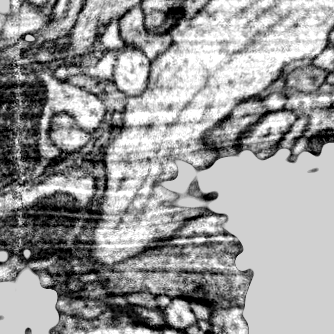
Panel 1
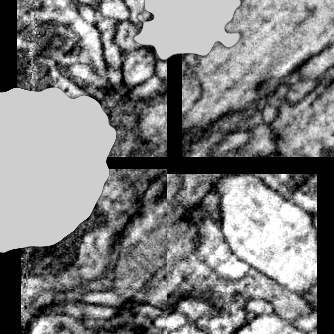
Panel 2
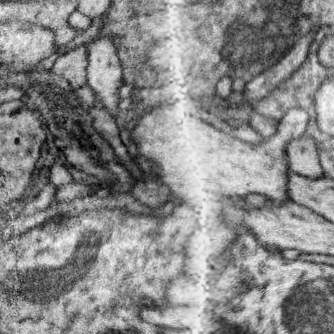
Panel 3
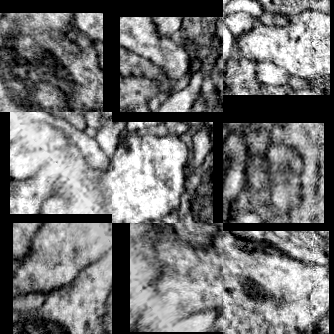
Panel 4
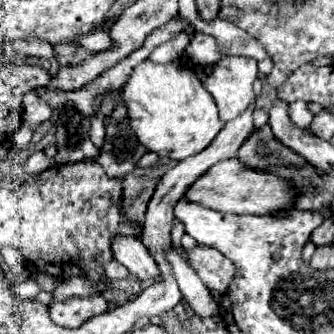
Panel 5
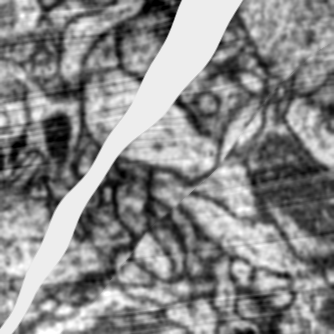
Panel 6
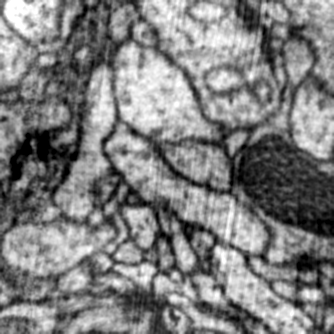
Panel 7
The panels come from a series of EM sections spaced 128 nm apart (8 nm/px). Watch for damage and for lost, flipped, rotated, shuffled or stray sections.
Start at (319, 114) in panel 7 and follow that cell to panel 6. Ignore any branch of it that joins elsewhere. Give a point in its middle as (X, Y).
(310, 124)

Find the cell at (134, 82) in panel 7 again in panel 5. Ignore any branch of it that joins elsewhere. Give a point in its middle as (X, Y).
(170, 109)

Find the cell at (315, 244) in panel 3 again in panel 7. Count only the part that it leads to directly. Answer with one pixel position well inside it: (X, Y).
(207, 163)

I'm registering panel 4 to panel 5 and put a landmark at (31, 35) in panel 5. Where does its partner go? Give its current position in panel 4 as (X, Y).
(290, 70)

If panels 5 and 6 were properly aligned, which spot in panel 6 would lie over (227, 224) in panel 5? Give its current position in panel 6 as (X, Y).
(269, 245)

